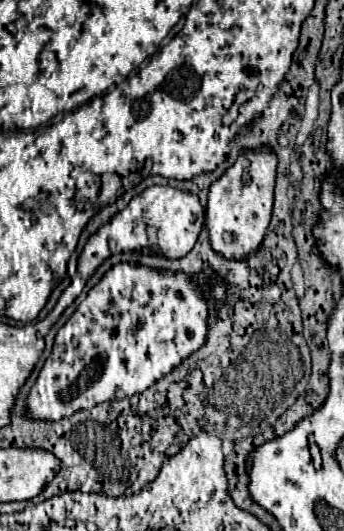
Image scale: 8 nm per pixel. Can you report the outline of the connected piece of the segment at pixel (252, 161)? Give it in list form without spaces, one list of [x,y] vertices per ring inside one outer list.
[[[261,145],[259,149],[243,151],[237,161],[211,185],[207,203],[207,229],[211,237],[211,247],[233,259],[243,259],[253,253],[271,221],[273,207],[273,187],[275,187],[277,155],[271,145]]]

